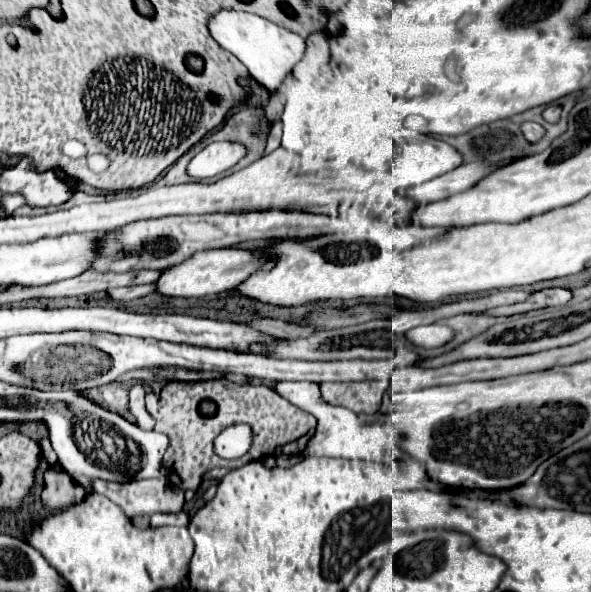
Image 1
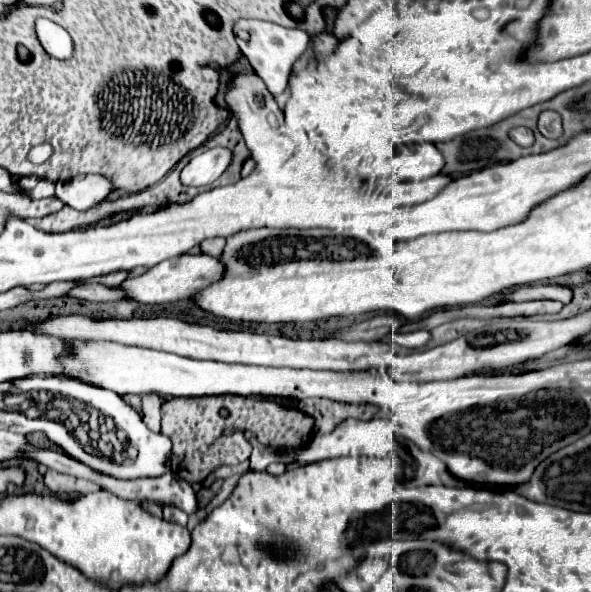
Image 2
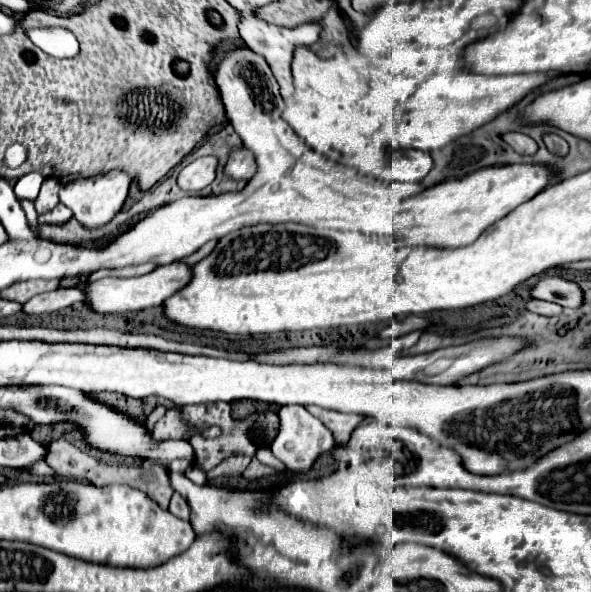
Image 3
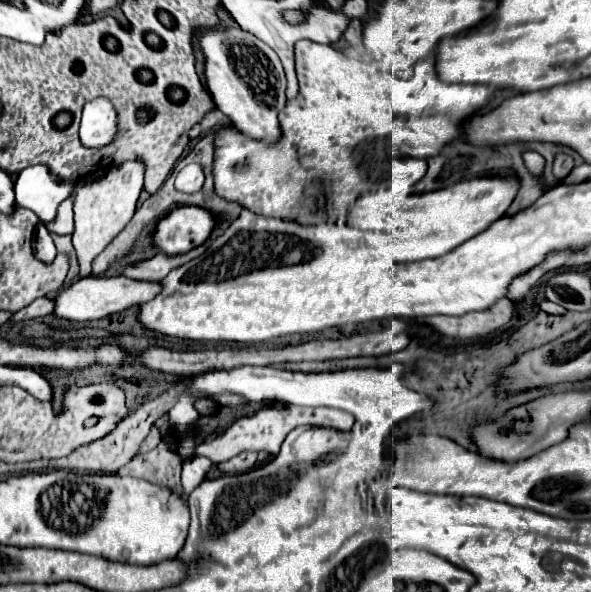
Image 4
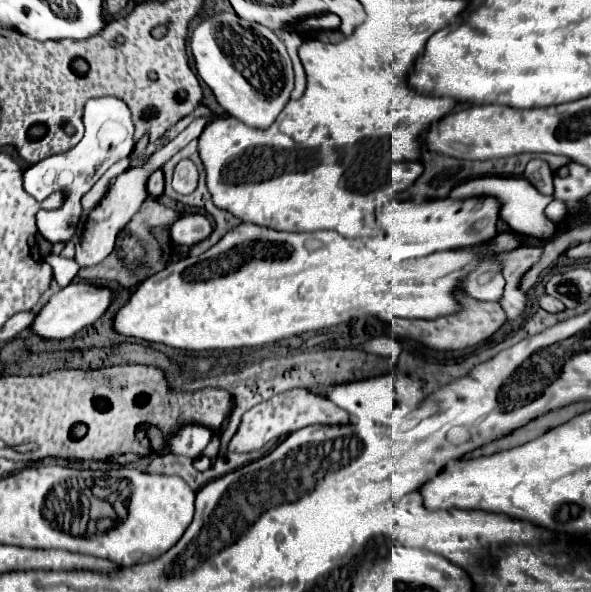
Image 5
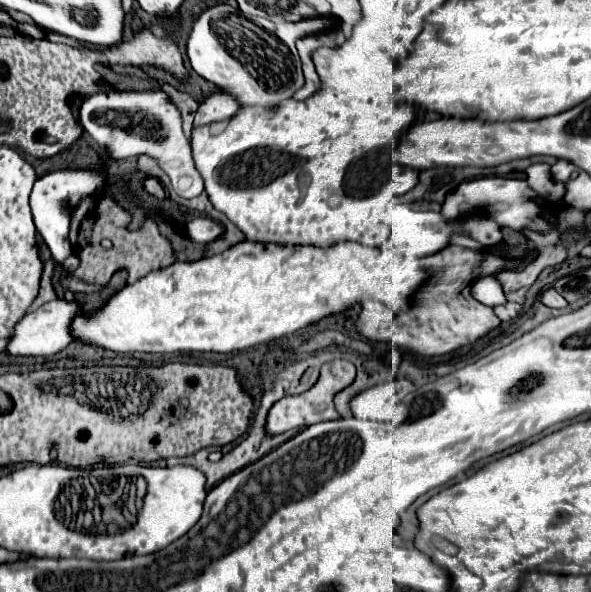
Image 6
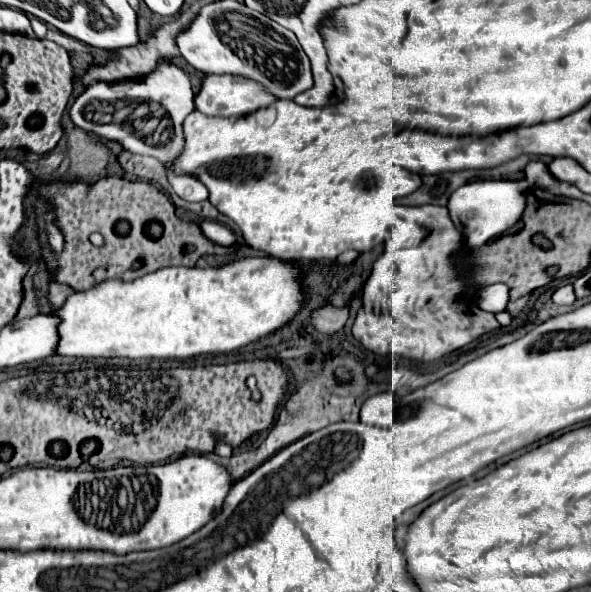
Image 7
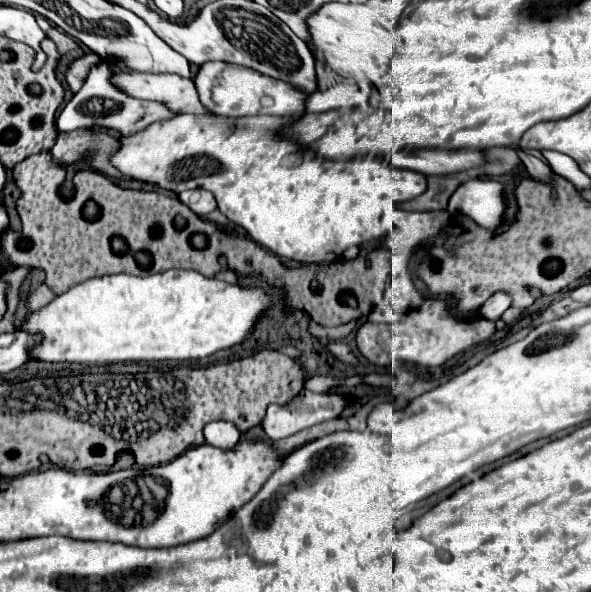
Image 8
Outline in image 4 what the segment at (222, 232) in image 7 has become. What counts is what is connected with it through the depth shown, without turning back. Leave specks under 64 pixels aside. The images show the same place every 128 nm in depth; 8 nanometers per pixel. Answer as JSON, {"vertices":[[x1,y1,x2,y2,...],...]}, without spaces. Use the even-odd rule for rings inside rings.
{"vertices":[[182,206,162,218,154,232,154,244,166,254,182,254,206,242,214,228,214,216,198,206]]}

